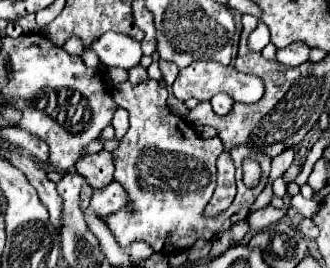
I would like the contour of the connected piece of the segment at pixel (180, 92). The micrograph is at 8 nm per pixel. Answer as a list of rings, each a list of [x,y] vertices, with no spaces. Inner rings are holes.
[[[192,62],[188,68],[182,68],[178,72],[176,82],[172,84],[172,94],[178,100],[188,100],[188,98],[210,100],[218,92],[226,92],[236,102],[252,104],[252,102],[260,100],[260,96],[264,94],[264,84],[262,84],[260,78],[256,78],[252,74],[242,74],[234,66],[224,66],[224,64],[218,64],[218,62]]]

